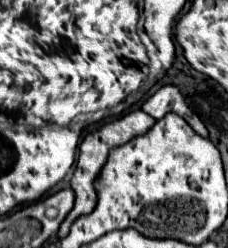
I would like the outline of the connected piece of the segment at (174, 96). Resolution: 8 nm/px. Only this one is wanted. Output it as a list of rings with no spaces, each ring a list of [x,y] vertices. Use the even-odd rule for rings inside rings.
[[[164,85],[164,87],[160,87],[144,105],[142,105],[142,109],[148,113],[148,115],[152,115],[154,119],[162,119],[166,113],[178,113],[180,117],[184,117],[192,127],[194,127],[194,131],[196,133],[200,133],[202,137],[210,137],[210,133],[208,133],[208,129],[206,129],[206,125],[202,123],[202,119],[198,117],[198,115],[194,115],[194,111],[186,105],[186,101],[182,101],[182,93],[178,91],[178,87],[174,87],[174,85]]]

